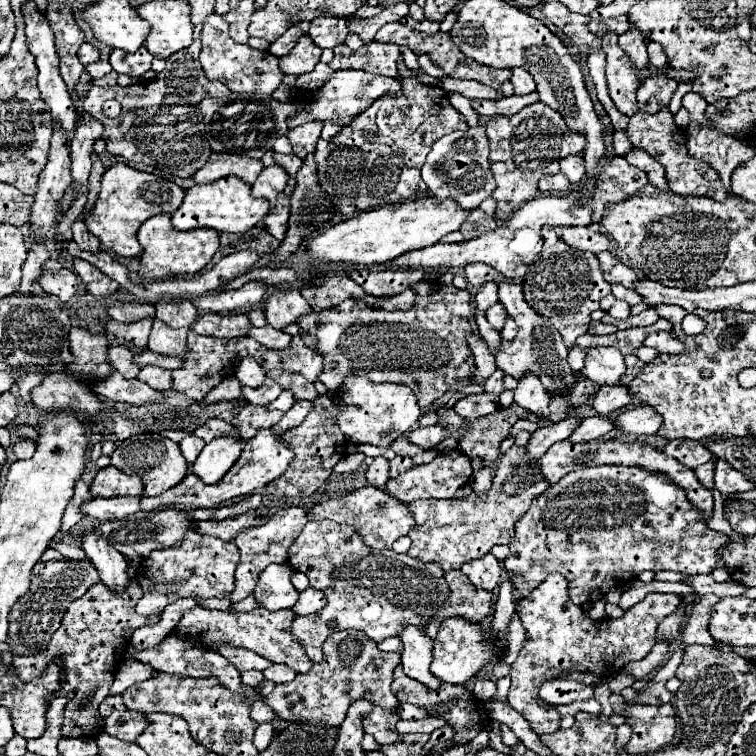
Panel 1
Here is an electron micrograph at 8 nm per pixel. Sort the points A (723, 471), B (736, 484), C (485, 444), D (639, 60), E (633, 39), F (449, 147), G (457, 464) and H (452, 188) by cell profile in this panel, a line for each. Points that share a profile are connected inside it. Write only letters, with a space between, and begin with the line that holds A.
A B
C
D E
F H
G

